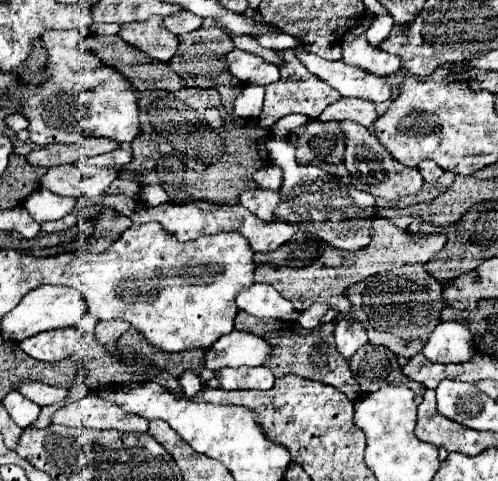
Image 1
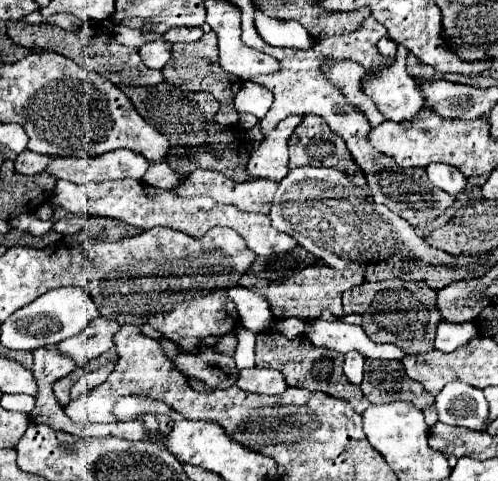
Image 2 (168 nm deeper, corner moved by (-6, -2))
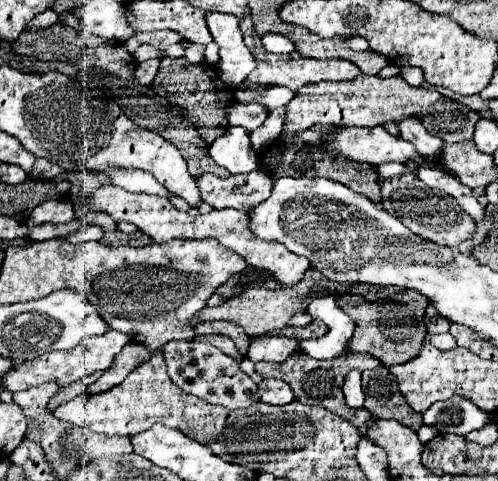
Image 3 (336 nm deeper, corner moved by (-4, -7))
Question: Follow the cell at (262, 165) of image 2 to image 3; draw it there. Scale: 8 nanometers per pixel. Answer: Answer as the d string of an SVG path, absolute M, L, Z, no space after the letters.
M359 74L347 82L317 82L303 86L297 96L287 104L287 120L283 128L283 136L287 138L293 132L317 126L379 126L385 122L401 122L409 116L415 116L425 124L427 132L439 136L445 144L465 142L473 138L473 128L479 122L481 114L467 110L467 106L445 98L435 88L413 88L401 76L379 78Z

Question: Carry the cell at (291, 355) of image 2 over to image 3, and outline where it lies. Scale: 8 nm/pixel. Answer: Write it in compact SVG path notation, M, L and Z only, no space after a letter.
M295 352L291 354L285 362L281 364L271 364L271 362L259 362L255 364L255 370L263 376L263 378L281 378L285 380L291 390L295 392L295 398L301 402L301 404L309 404L309 406L321 406L341 418L345 418L347 422L351 422L353 426L363 426L371 414L363 408L363 410L351 410L347 404L345 404L345 398L343 398L343 380L345 380L345 374L349 370L367 370L367 368L377 368L381 362L369 354L345 354L345 356L337 356L333 360L315 360L303 352Z

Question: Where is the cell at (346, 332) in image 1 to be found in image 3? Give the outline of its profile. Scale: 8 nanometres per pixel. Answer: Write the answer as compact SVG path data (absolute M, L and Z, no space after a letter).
M353 370L345 376L343 394L345 394L345 402L349 408L353 408L353 410L363 408L363 390L361 390L361 372L359 370Z

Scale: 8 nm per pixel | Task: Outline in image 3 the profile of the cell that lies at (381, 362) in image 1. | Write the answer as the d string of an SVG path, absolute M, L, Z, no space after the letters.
M381 364L373 370L363 372L365 408L373 418L397 420L415 432L423 426L421 414L413 412L397 388L397 378Z

